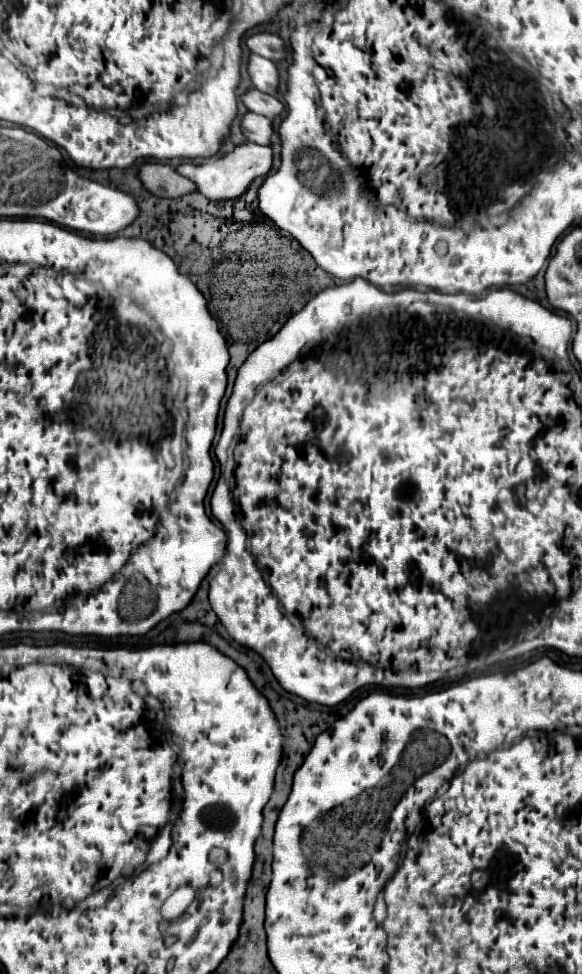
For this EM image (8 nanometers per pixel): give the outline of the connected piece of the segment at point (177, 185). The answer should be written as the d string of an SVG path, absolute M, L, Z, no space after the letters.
M141 163L139 179L143 187L157 197L181 197L195 191L195 185L181 177L171 165L161 163Z

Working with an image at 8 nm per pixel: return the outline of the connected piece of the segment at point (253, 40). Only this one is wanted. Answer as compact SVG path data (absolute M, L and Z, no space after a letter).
M253 33L245 39L245 45L249 47L251 53L257 53L261 57L267 57L271 61L279 61L285 57L285 47L281 37L273 33Z

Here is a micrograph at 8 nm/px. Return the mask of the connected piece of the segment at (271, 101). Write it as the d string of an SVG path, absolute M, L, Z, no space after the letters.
M249 89L241 95L241 101L243 105L253 111L253 113L259 113L259 115L265 115L265 117L277 117L283 113L283 103L279 99L275 99L273 95L267 95L267 93L261 93L257 89Z

